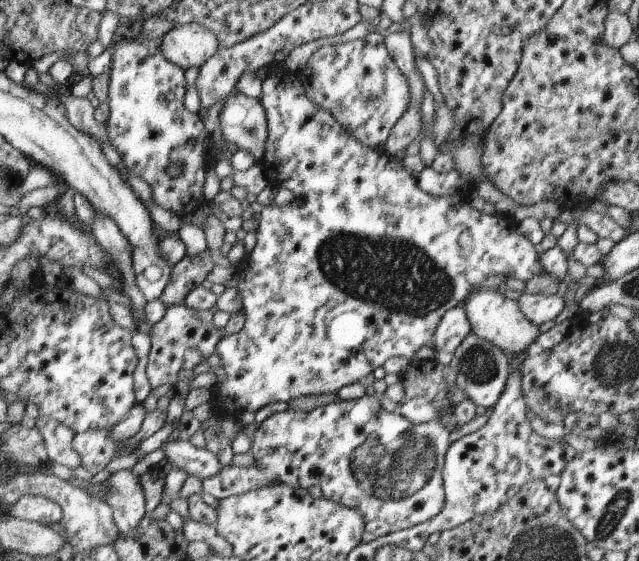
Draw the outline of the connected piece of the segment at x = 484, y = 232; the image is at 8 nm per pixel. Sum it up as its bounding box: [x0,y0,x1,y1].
[211,67,544,419]

